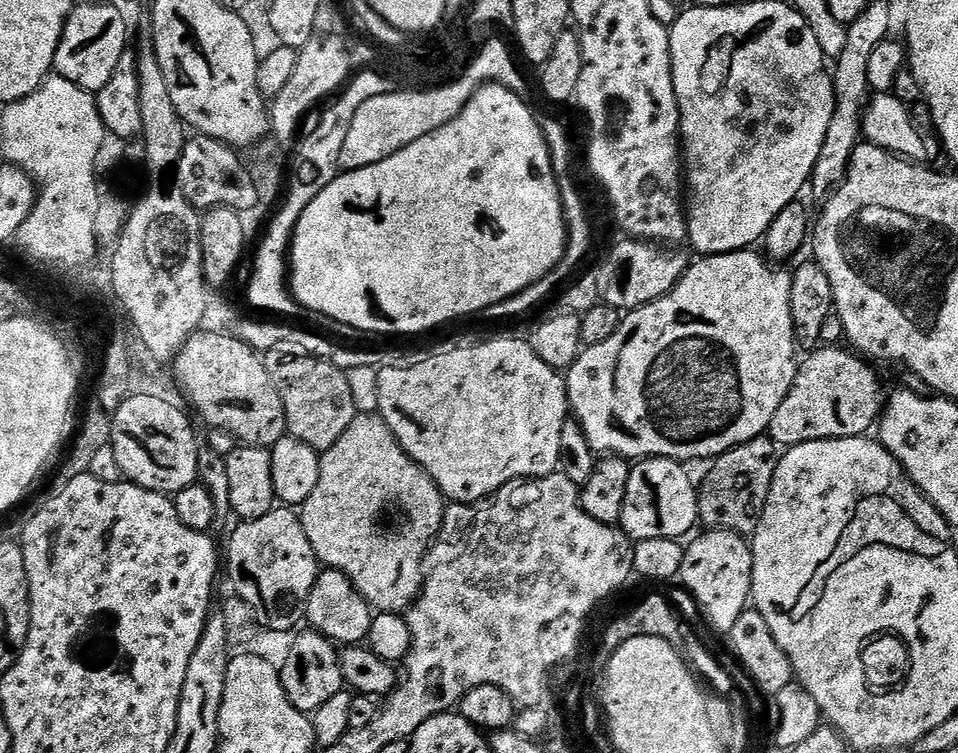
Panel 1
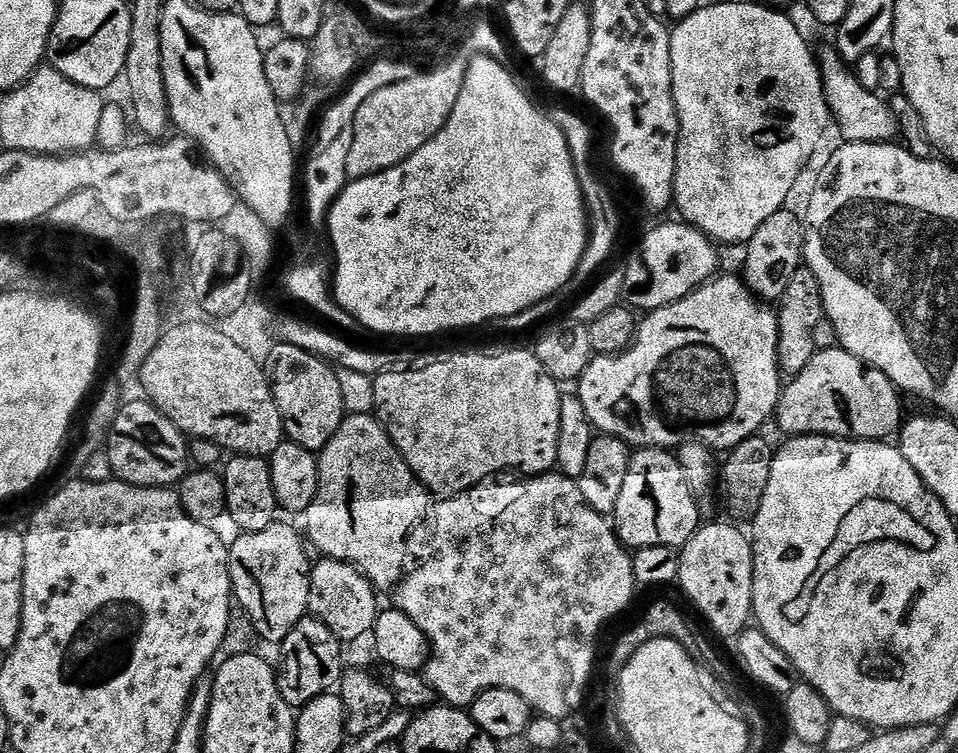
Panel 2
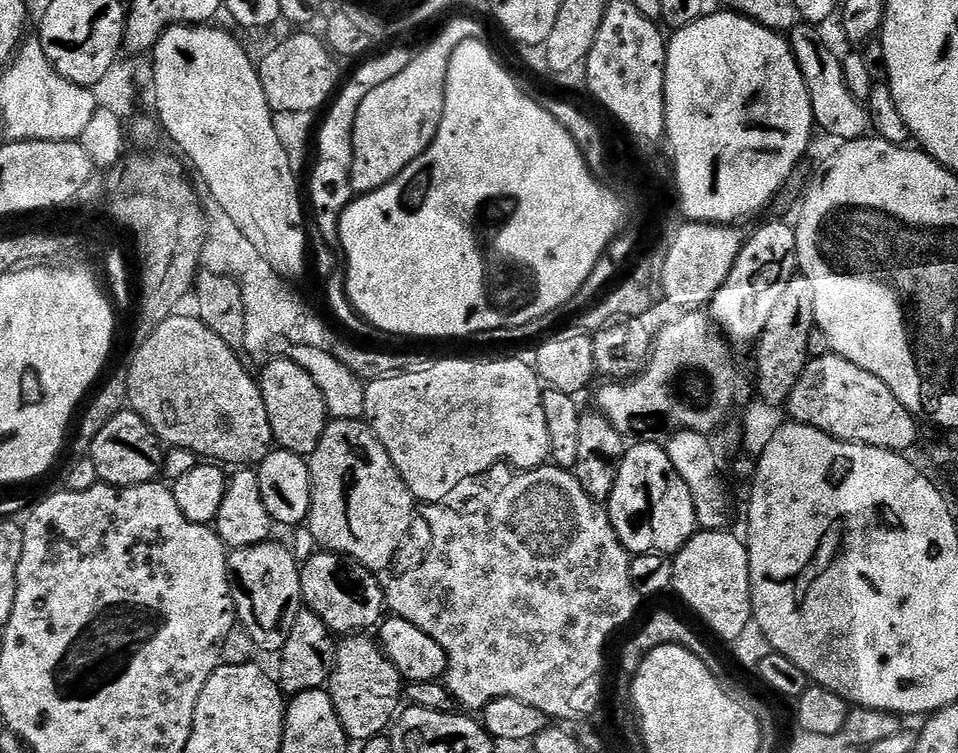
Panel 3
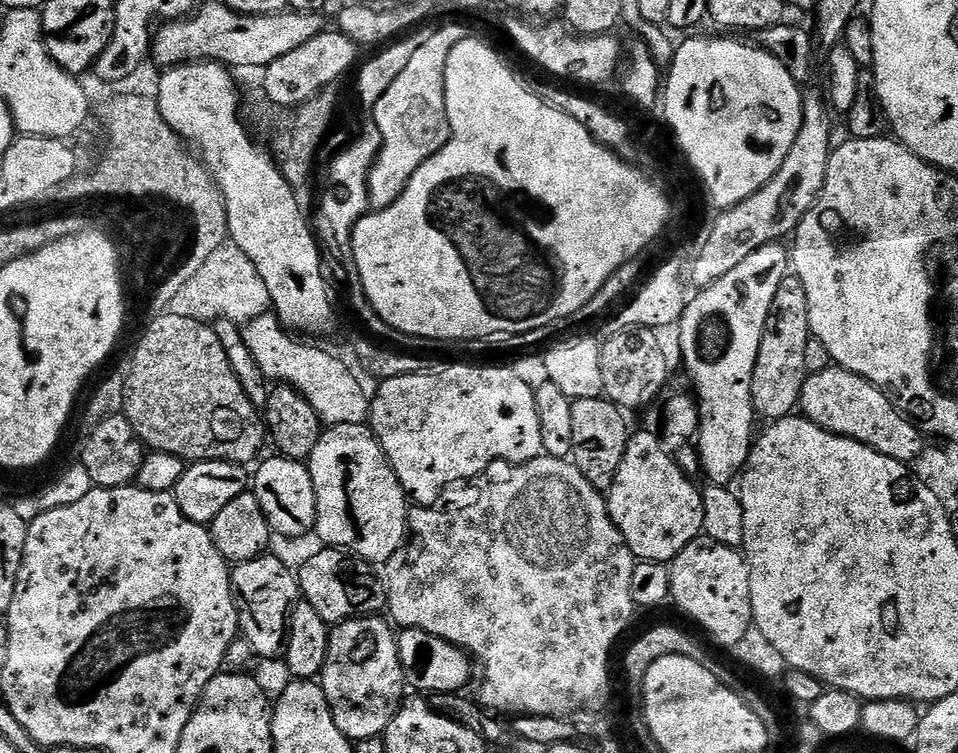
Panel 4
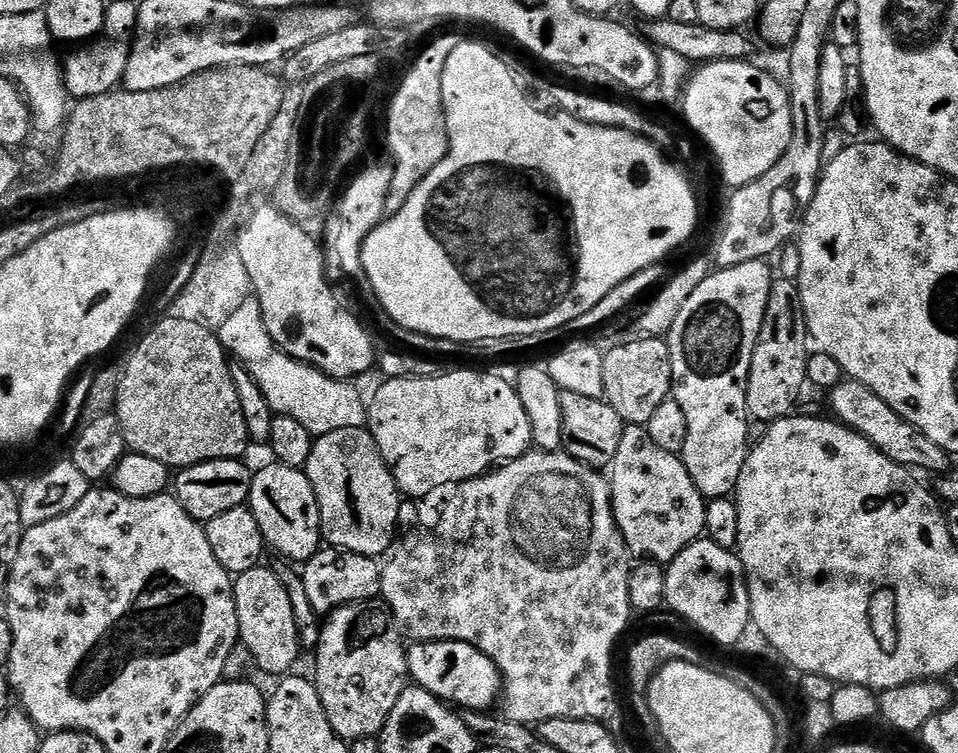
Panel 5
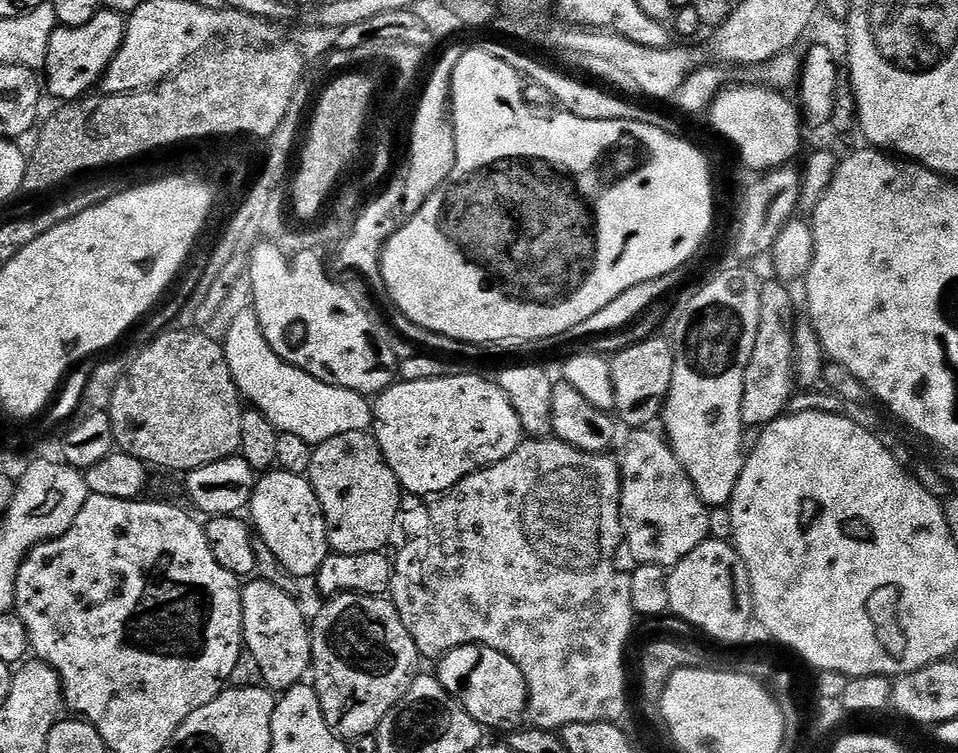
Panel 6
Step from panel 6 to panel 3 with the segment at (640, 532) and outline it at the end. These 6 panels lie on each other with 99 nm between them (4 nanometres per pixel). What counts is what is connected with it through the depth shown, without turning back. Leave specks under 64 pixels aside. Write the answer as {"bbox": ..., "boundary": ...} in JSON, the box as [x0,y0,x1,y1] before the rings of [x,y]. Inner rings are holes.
{"bbox":[606,442,698,556],"boundary":[[[636,442],[627,449],[620,463],[618,478],[614,482],[614,490],[606,501],[608,517],[622,542],[622,546],[632,556],[661,552],[664,556],[672,556],[686,546],[686,542],[698,531],[694,501],[690,496],[690,487],[686,486],[678,470],[667,456],[667,450],[659,444]]]}

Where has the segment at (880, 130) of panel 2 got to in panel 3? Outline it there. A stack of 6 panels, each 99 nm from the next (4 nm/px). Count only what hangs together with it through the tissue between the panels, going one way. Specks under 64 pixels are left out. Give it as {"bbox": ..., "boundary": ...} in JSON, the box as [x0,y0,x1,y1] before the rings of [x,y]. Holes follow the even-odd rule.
{"bbox":[790,22,869,140],"boundary":[[[803,22],[797,23],[790,32],[792,53],[802,70],[802,78],[806,78],[806,86],[812,95],[812,109],[816,119],[816,128],[826,135],[834,135],[843,140],[862,140],[869,135],[867,107],[854,94],[850,94],[850,86],[846,86],[846,74],[841,57],[835,56],[824,45],[820,37],[821,29]]]}

